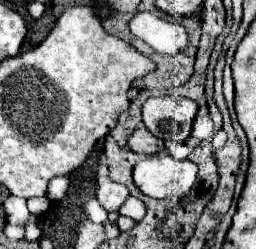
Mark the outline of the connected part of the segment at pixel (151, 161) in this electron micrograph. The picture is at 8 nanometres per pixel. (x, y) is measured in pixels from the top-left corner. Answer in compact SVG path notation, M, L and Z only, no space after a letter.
M154 154L134 166L134 184L152 198L182 198L192 188L198 166L190 160L178 160L172 154Z

